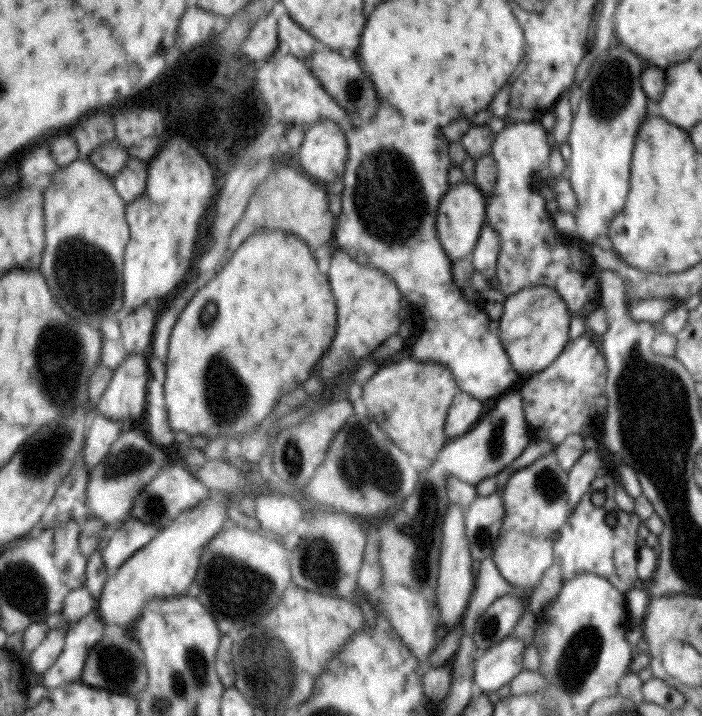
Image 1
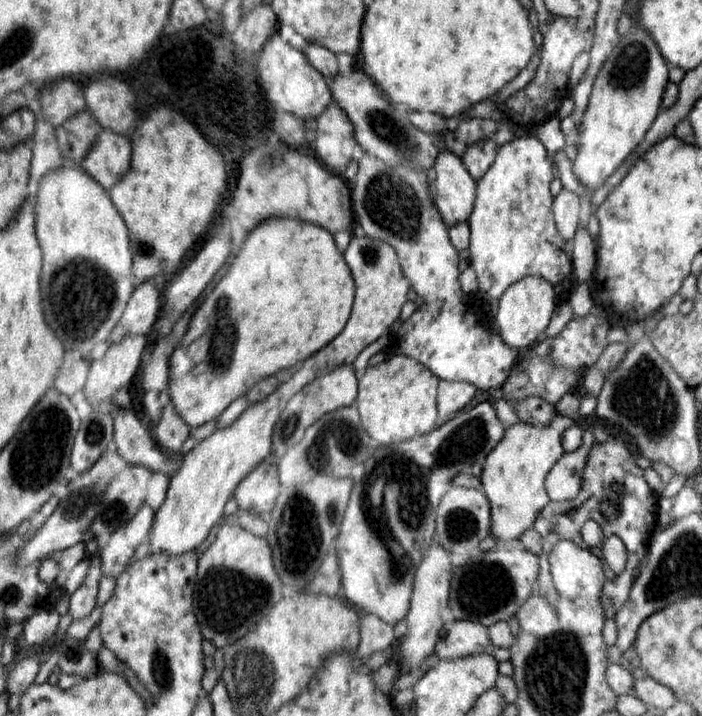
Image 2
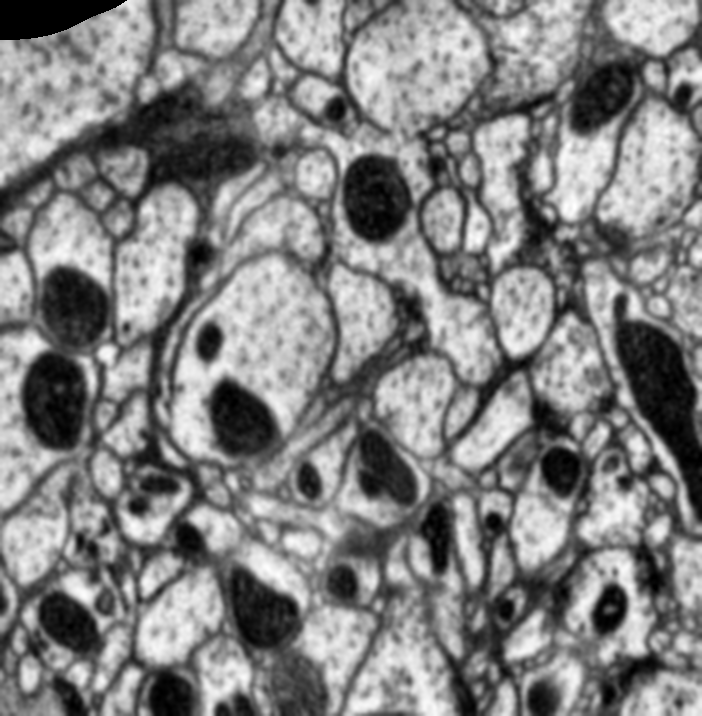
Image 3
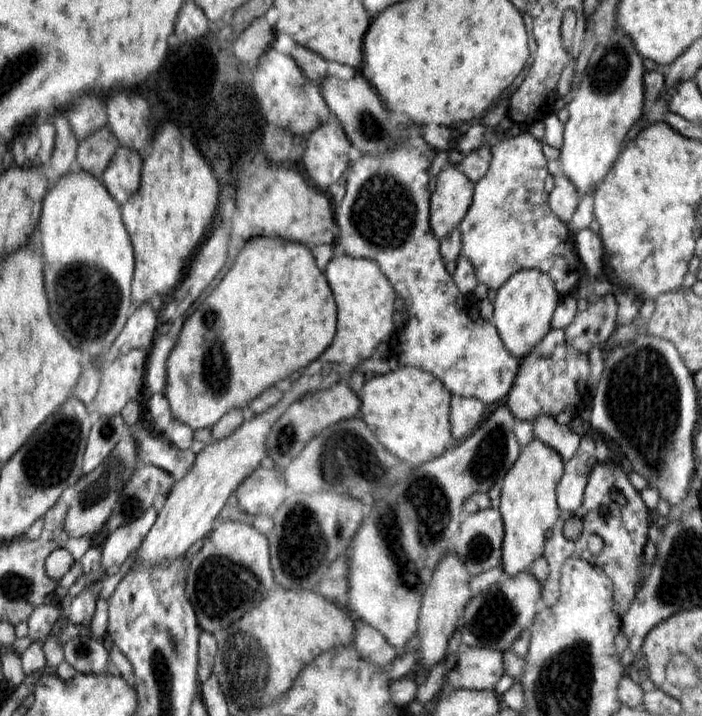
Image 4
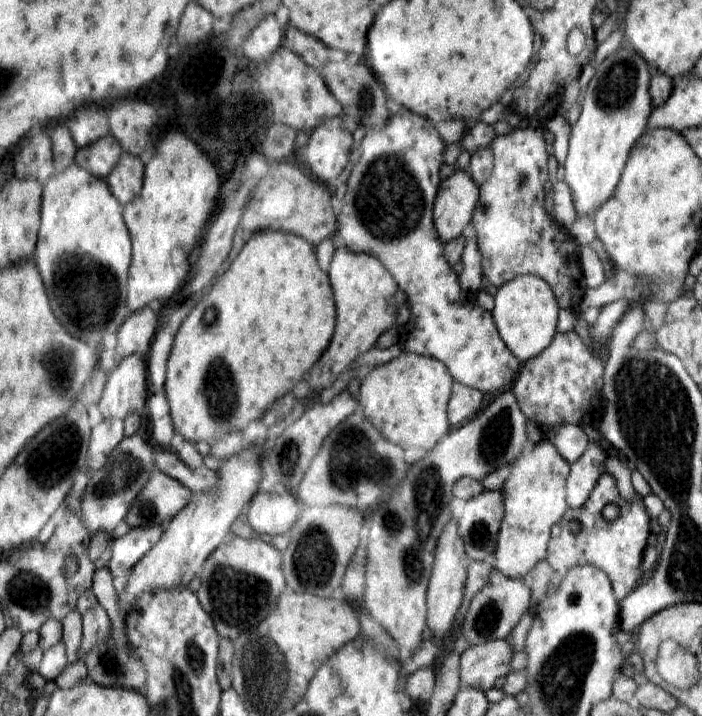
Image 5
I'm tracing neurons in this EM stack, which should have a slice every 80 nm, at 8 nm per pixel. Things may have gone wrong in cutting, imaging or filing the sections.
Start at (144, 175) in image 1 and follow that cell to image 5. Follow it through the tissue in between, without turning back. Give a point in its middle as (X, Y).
(126, 182)

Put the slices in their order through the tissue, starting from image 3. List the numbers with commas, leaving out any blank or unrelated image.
3, 1, 5, 4, 2

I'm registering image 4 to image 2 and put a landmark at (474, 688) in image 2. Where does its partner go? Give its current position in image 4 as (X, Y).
(478, 715)

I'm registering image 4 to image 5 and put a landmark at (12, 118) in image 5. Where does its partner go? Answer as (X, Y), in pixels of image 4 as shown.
(21, 114)

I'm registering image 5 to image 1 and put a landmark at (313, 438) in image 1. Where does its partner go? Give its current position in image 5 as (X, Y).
(313, 441)

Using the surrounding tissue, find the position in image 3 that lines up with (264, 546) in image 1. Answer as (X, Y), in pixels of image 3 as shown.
(285, 569)

